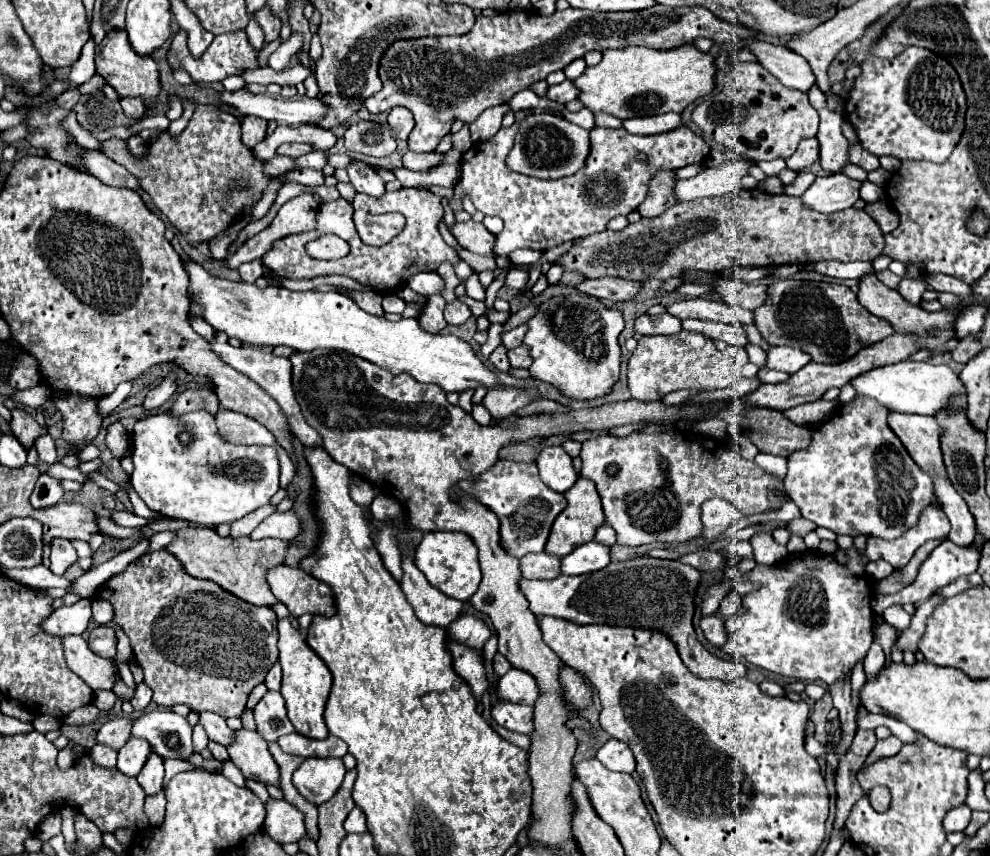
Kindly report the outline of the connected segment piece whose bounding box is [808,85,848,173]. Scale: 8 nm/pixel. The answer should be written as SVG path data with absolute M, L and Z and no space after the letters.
M818 85L810 89L808 97L820 113L820 131L816 135L816 139L820 141L820 165L830 173L840 173L842 165L848 163L848 139L842 133L844 117L826 107L824 93Z

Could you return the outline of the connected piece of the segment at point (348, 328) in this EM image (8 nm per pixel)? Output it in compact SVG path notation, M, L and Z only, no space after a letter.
M184 261L186 273L190 277L188 287L188 299L192 305L198 305L202 309L204 319L216 329L228 333L228 337L236 337L244 343L252 345L286 345L296 351L312 351L312 349L330 349L330 351L346 351L352 355L358 355L374 365L380 365L384 369L390 369L392 373L410 373L416 381L422 383L436 383L444 391L456 391L462 393L466 387L476 389L478 385L486 385L488 389L502 385L490 369L482 365L482 361L474 355L472 347L458 339L456 335L442 335L442 333L428 333L420 327L416 319L400 319L400 321L388 321L386 317L378 317L372 313L362 311L350 297L344 297L340 293L320 293L320 291L290 291L286 287L274 287L268 285L264 289L258 289L256 285L244 283L244 281L228 281L222 277L216 277L208 273L200 263L196 261Z

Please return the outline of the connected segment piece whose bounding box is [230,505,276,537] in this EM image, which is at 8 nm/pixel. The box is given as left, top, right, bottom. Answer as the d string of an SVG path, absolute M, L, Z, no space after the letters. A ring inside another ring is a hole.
M264 505L264 507L260 507L260 509L256 509L256 511L252 511L252 513L248 513L248 515L244 515L240 521L236 521L236 523L232 523L230 525L230 535L232 537L244 537L244 535L250 535L268 515L272 515L276 511L276 507L274 505Z

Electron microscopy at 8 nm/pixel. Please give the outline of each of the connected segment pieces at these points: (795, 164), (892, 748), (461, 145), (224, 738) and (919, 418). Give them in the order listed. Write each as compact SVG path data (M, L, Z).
M804 139L804 141L800 141L796 153L786 159L786 169L798 173L802 169L808 169L816 159L818 159L818 141Z
M898 737L882 739L882 741L878 741L876 747L872 749L872 753L870 753L870 757L866 759L866 763L872 763L872 761L876 761L876 759L880 759L880 757L892 757L892 755L898 753L900 747L902 747L902 741L900 741Z
M464 124L461 130L451 134L453 147L458 149L461 153L465 153L474 145L471 140L469 124Z
M200 713L200 725L204 727L208 739L220 743L220 745L230 745L234 739L234 731L226 725L224 717L216 715L216 713Z
M888 415L890 429L900 437L916 465L930 477L944 477L944 463L940 451L940 425L924 415Z

